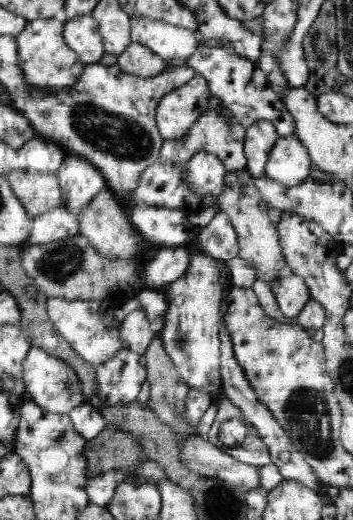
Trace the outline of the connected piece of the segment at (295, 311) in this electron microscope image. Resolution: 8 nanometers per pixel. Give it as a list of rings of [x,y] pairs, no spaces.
[[[298,275],[278,277],[271,283],[278,314],[288,320],[295,319],[312,299],[309,288]]]

